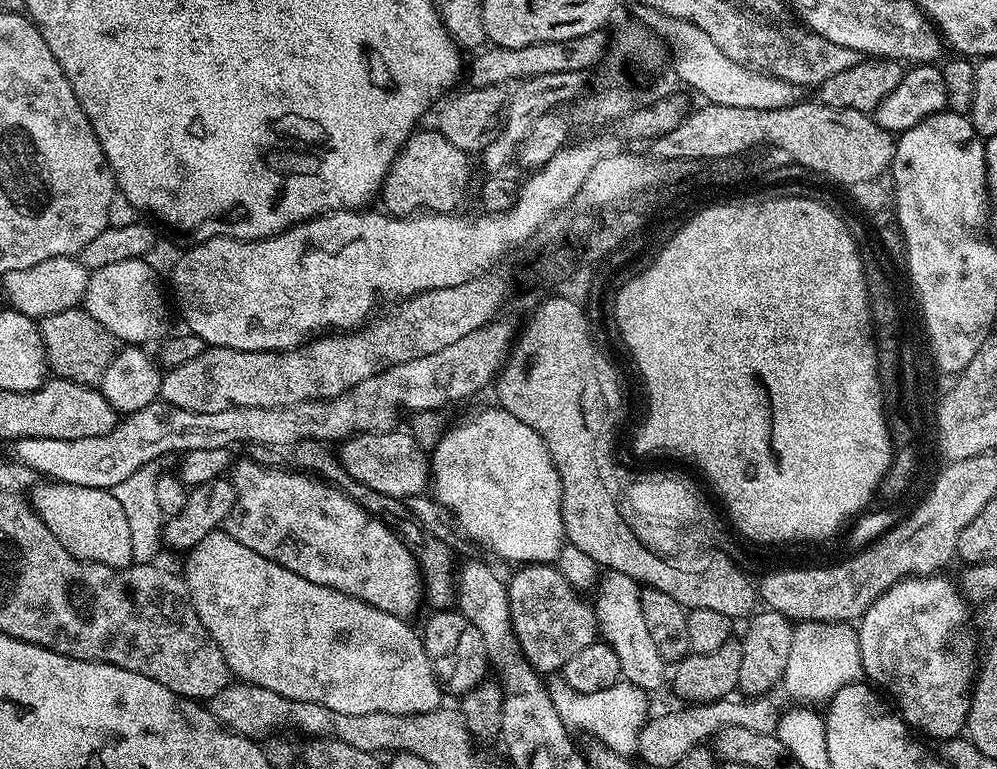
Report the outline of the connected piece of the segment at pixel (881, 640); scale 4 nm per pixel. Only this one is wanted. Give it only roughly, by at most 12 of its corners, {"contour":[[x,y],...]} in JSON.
{"contour":[[900,580],[864,611],[863,675],[937,742],[968,723],[961,589]]}

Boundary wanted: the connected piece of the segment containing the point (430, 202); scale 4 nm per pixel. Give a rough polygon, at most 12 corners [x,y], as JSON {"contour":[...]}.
{"contour":[[417,130],[384,175],[391,215],[451,213],[469,153]]}

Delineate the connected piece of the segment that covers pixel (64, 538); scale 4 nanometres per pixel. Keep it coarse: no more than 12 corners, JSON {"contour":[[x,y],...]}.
{"contour":[[40,482],[33,511],[74,558],[132,565],[109,489]]}

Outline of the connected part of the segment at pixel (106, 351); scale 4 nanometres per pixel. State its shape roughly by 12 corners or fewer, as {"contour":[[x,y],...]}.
{"contour":[[82,308],[38,324],[57,377],[99,383],[114,338]]}

